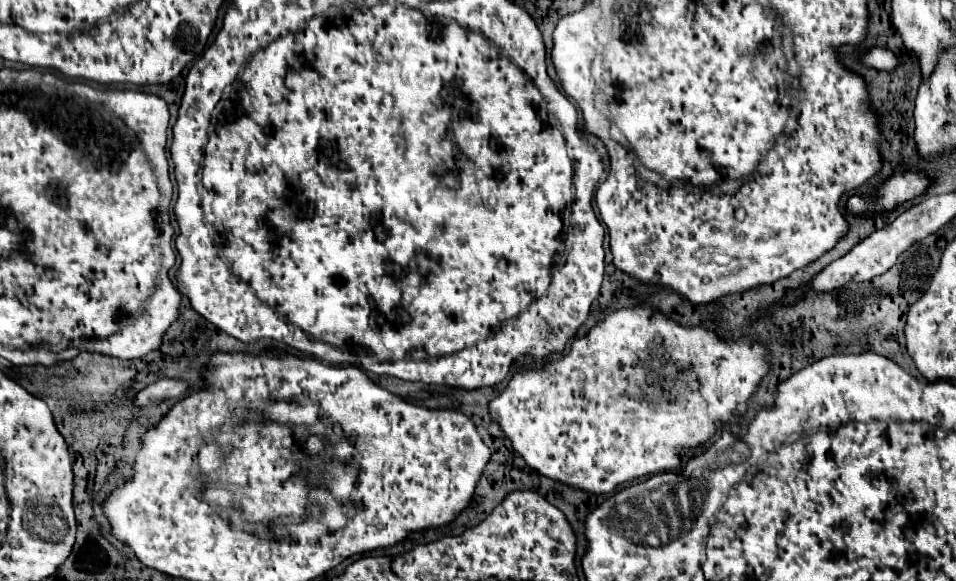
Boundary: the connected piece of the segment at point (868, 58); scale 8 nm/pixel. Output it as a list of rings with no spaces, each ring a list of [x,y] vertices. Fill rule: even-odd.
[[[874,47],[868,53],[862,55],[862,61],[874,69],[882,69],[882,71],[892,71],[898,65],[898,59],[894,57],[892,51],[882,49],[882,47]]]

